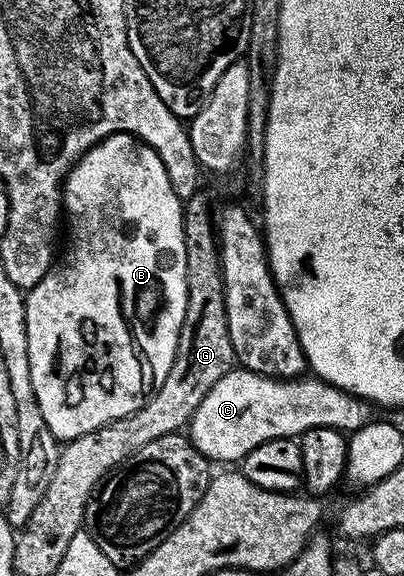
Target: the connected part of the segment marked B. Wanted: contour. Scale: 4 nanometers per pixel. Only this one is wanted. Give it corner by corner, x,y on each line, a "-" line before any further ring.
114,133
109,135
104,141
98,141
85,154
75,162
75,166
68,171
67,180
63,182
63,204
62,212
65,214
65,237
67,233
67,250
62,250
61,256
52,264
51,269
34,287
26,290
27,299
27,330
29,331
29,367
33,375
33,391
37,395
37,403
41,407
41,415
45,415
45,423
49,423
49,431
53,431
56,441
66,443
77,439
81,435
91,433
95,429
100,429
103,425
108,425
111,421
116,421
122,417
128,417
130,413
135,413
145,402
151,400
151,396
159,390
161,383
165,383
165,375
169,375
169,367
173,367
173,359
177,351
177,339
181,331
181,323
185,319
185,307
187,306
187,268
185,267
185,235
183,234
183,210
184,202
173,191
173,183
169,183
169,171
165,171
165,163
161,163
161,155
153,147
149,147
145,142
133,136
131,133

